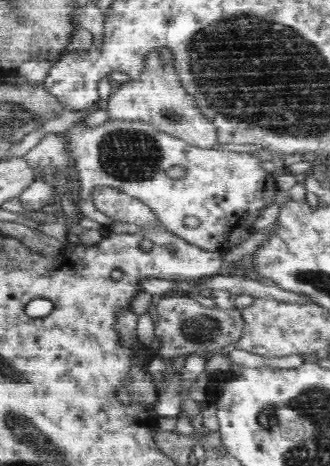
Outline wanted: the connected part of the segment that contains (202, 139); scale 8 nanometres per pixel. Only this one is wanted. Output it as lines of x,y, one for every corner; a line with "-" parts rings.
154,47
152,49
153,51
150,51
143,60
145,65
140,71
139,77
119,87
108,98
106,105
108,119
140,119
140,121
152,125
152,128
180,138
192,146
213,149
216,144
219,144
216,138
216,127
214,127
212,121
208,121
204,114
200,113
200,109
196,105
196,99
190,93
184,91
182,81
180,81
176,69
174,69
175,63
162,63
160,61
160,50
164,50
164,47

